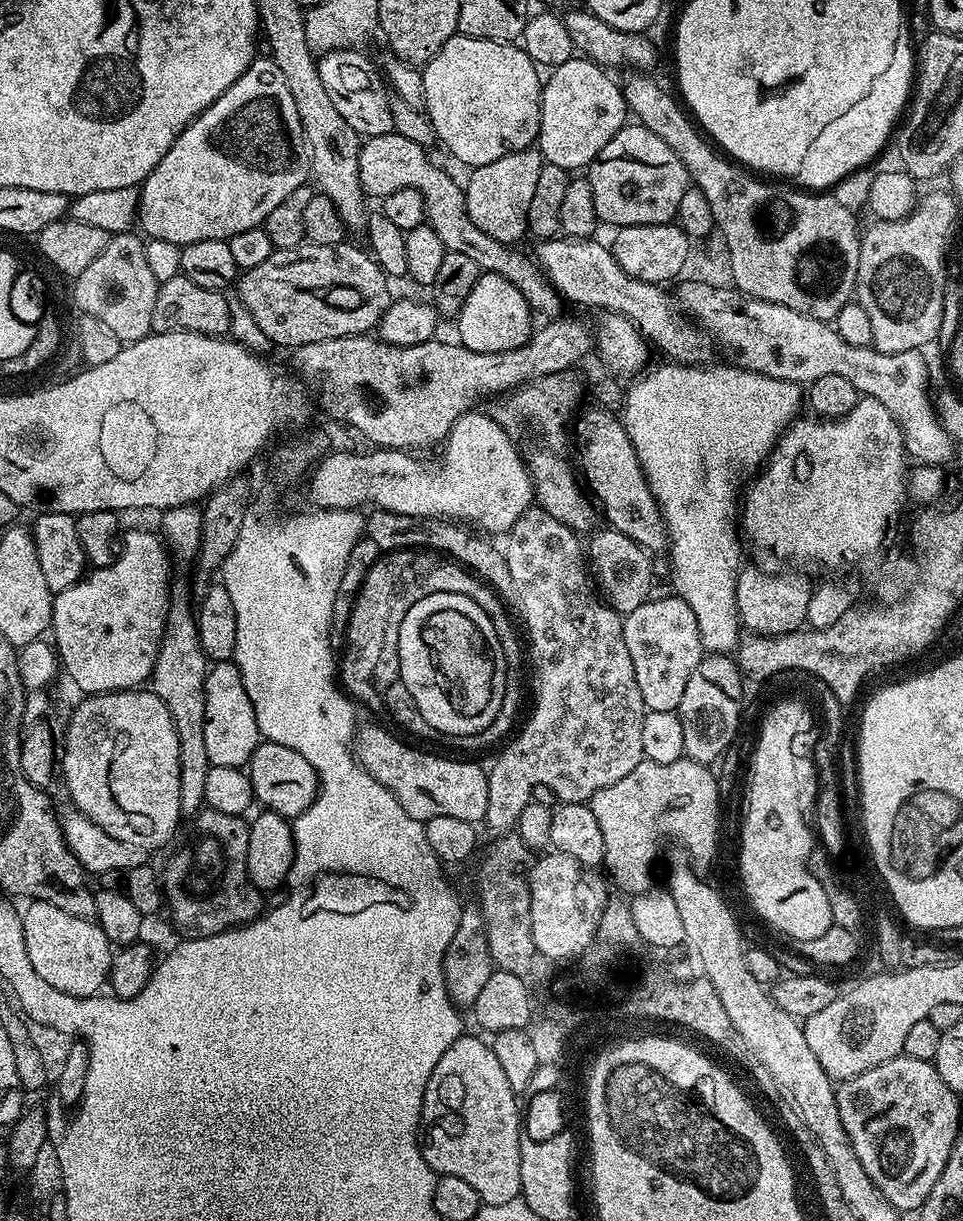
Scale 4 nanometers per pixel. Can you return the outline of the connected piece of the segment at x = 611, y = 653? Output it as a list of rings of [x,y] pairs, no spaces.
[[[530,506],[518,518],[518,522],[514,522],[514,526],[506,534],[506,540],[508,545],[503,545],[502,551],[506,558],[506,566],[510,566],[512,596],[514,601],[516,600],[516,608],[520,611],[525,626],[528,627],[528,640],[532,643],[530,664],[536,667],[536,709],[533,710],[532,717],[525,722],[524,729],[520,733],[517,731],[511,737],[512,744],[503,745],[504,753],[496,761],[491,762],[490,771],[500,772],[500,776],[509,776],[509,774],[532,776],[532,780],[538,780],[538,786],[546,786],[550,789],[557,801],[565,804],[582,804],[591,801],[592,796],[598,794],[598,790],[606,786],[614,786],[614,782],[626,778],[626,774],[630,774],[630,770],[634,770],[634,766],[638,766],[638,762],[644,759],[642,718],[646,709],[642,702],[642,690],[638,690],[638,678],[634,678],[634,662],[630,662],[630,650],[626,650],[624,622],[621,613],[605,604],[597,595],[597,590],[590,579],[589,569],[586,567],[586,552],[582,547],[581,537],[562,522],[558,522],[558,518],[550,518],[550,514],[546,514],[546,510],[538,506]]]

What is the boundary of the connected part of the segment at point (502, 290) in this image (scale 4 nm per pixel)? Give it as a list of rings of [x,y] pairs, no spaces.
[[[484,272],[478,282],[474,282],[474,290],[466,298],[459,316],[454,324],[460,331],[459,343],[475,352],[505,352],[514,350],[527,342],[534,331],[534,313],[529,308],[526,298],[506,278],[493,272]]]

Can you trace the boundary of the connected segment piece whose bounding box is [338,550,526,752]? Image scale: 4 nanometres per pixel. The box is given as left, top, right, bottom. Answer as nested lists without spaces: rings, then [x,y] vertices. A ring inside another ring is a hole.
[[[397,550],[381,555],[380,568],[370,566],[364,585],[356,592],[356,596],[362,596],[362,598],[356,598],[352,603],[348,634],[342,649],[344,657],[339,657],[338,660],[339,683],[349,697],[352,697],[355,692],[368,692],[368,696],[376,696],[376,692],[381,692],[384,696],[383,711],[388,712],[389,718],[398,727],[405,728],[406,731],[413,732],[424,740],[437,739],[438,733],[434,730],[434,726],[430,726],[426,718],[422,718],[414,698],[410,698],[410,690],[406,690],[406,686],[399,682],[385,690],[384,684],[388,684],[388,680],[399,681],[400,679],[398,630],[402,626],[402,618],[410,610],[410,606],[414,606],[414,602],[439,592],[462,594],[478,602],[478,606],[486,610],[490,622],[494,622],[494,634],[498,634],[498,642],[502,646],[502,654],[508,667],[502,706],[494,722],[490,722],[490,726],[463,737],[462,744],[472,752],[478,751],[479,748],[488,748],[491,744],[499,745],[513,731],[512,723],[520,712],[520,699],[524,696],[524,684],[520,681],[520,667],[526,664],[526,652],[525,649],[524,652],[520,649],[520,640],[512,629],[512,620],[508,617],[507,610],[504,609],[505,601],[497,596],[479,576],[435,551]]]

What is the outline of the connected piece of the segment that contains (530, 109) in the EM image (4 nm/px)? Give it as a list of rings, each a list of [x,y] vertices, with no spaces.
[[[457,34],[450,37],[446,46],[442,46],[442,50],[438,50],[438,54],[434,54],[434,58],[423,65],[422,71],[423,111],[432,123],[437,141],[448,147],[454,159],[477,168],[486,166],[486,162],[498,162],[498,158],[506,158],[506,154],[511,152],[533,147],[539,141],[542,76],[538,74],[538,65],[519,43]]]

